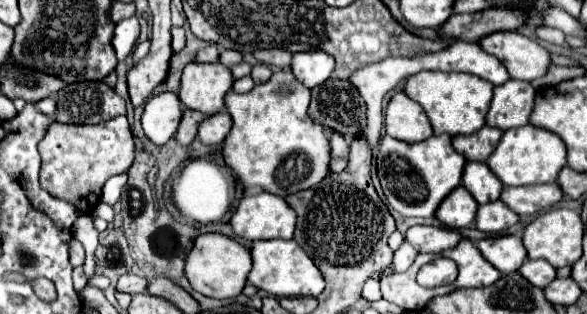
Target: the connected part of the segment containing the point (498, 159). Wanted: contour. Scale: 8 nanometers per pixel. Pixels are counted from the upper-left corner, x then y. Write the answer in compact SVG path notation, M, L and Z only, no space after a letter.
M520 126L506 130L498 148L486 160L486 166L504 186L526 186L526 184L546 184L554 182L560 168L566 166L566 144L554 132L536 126Z

